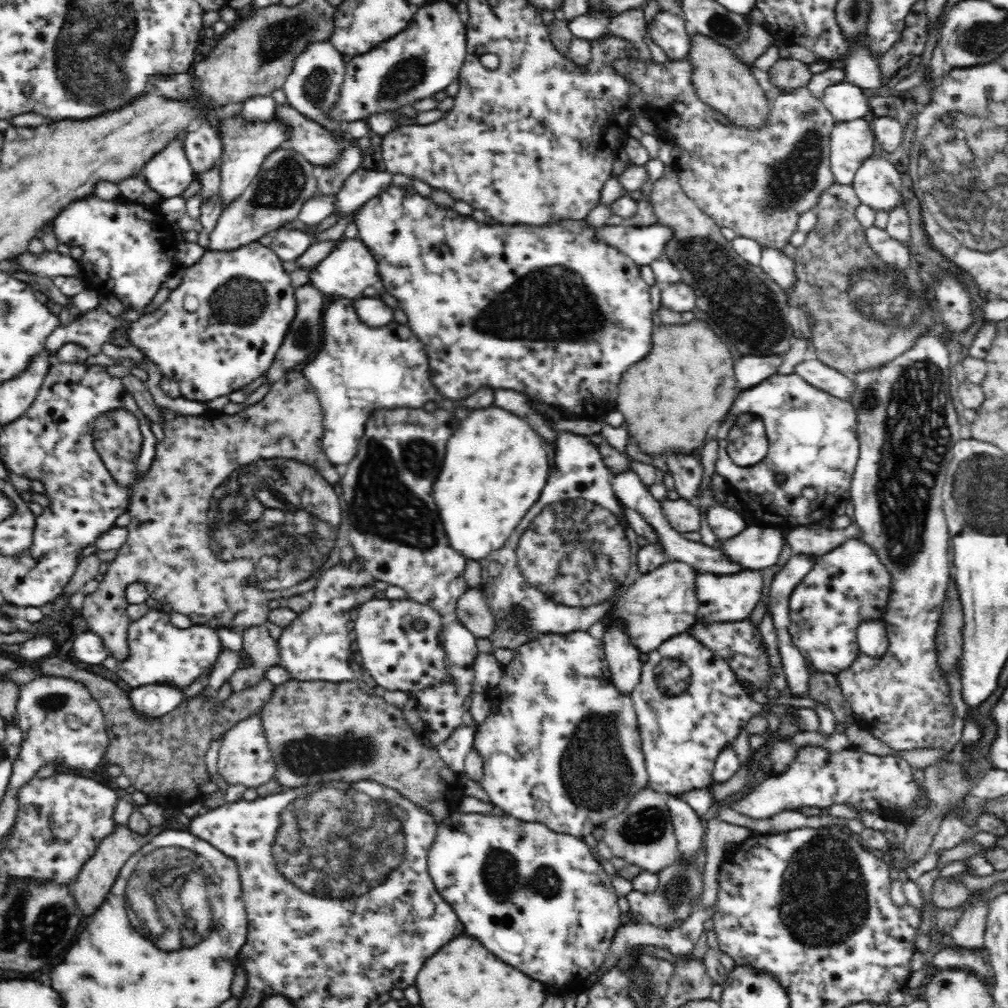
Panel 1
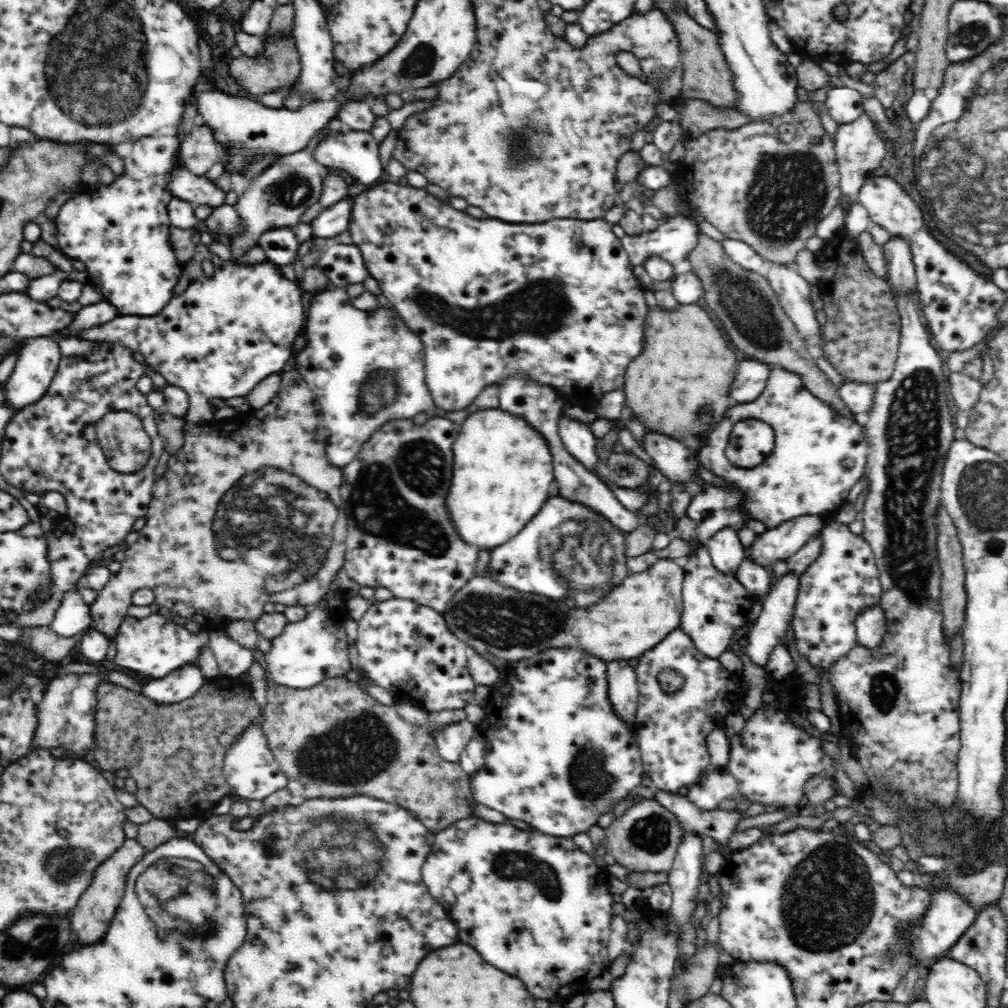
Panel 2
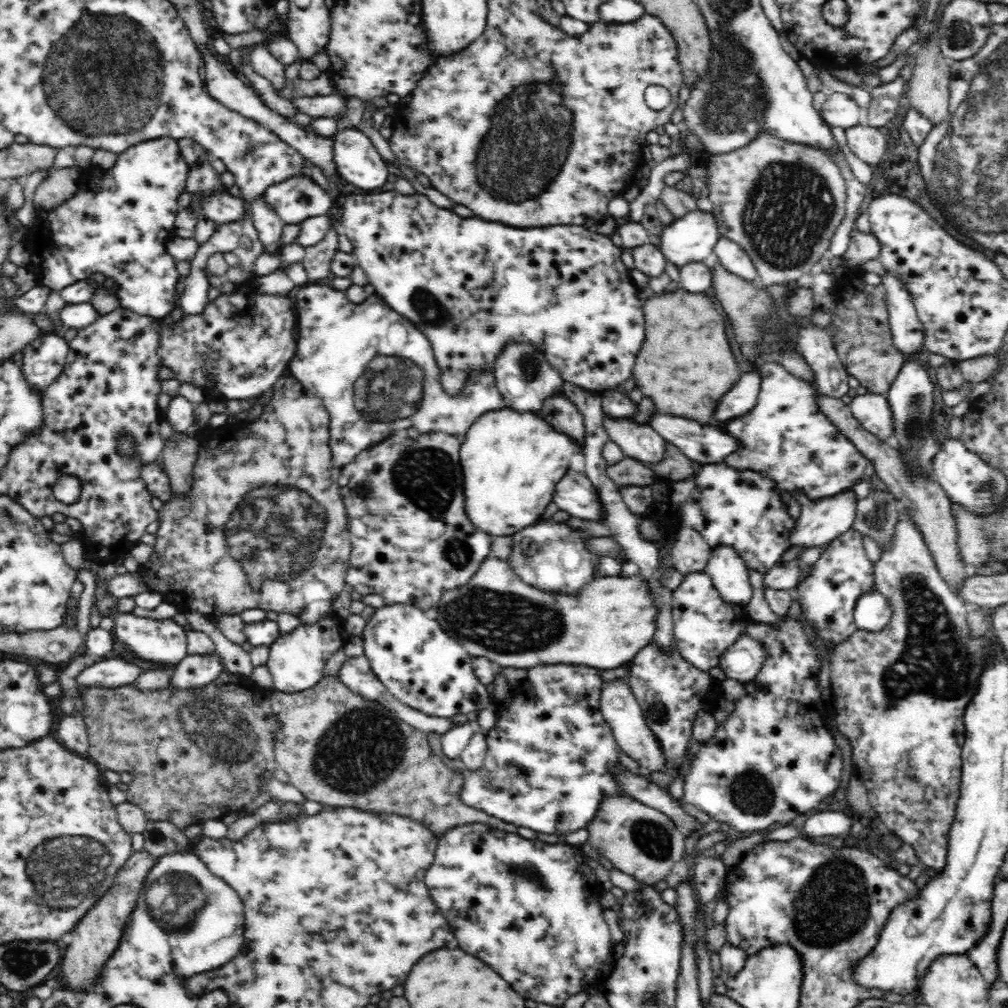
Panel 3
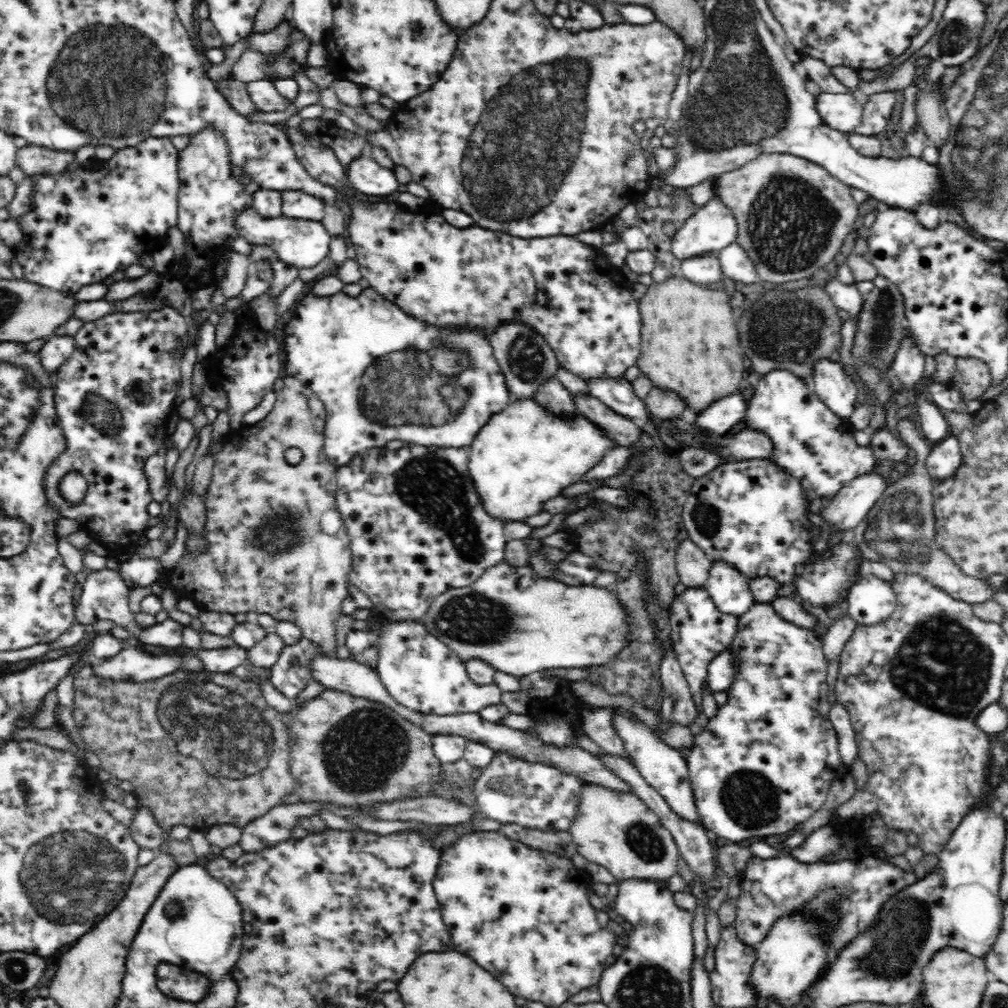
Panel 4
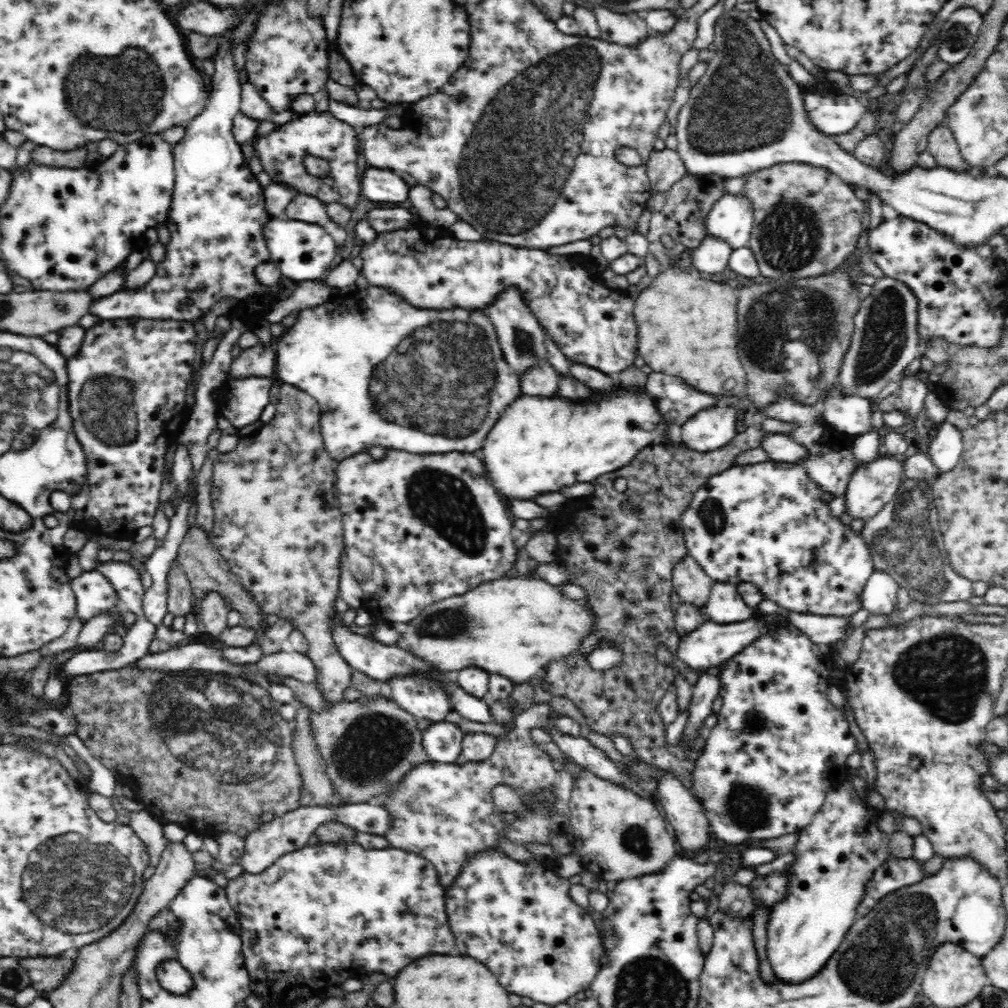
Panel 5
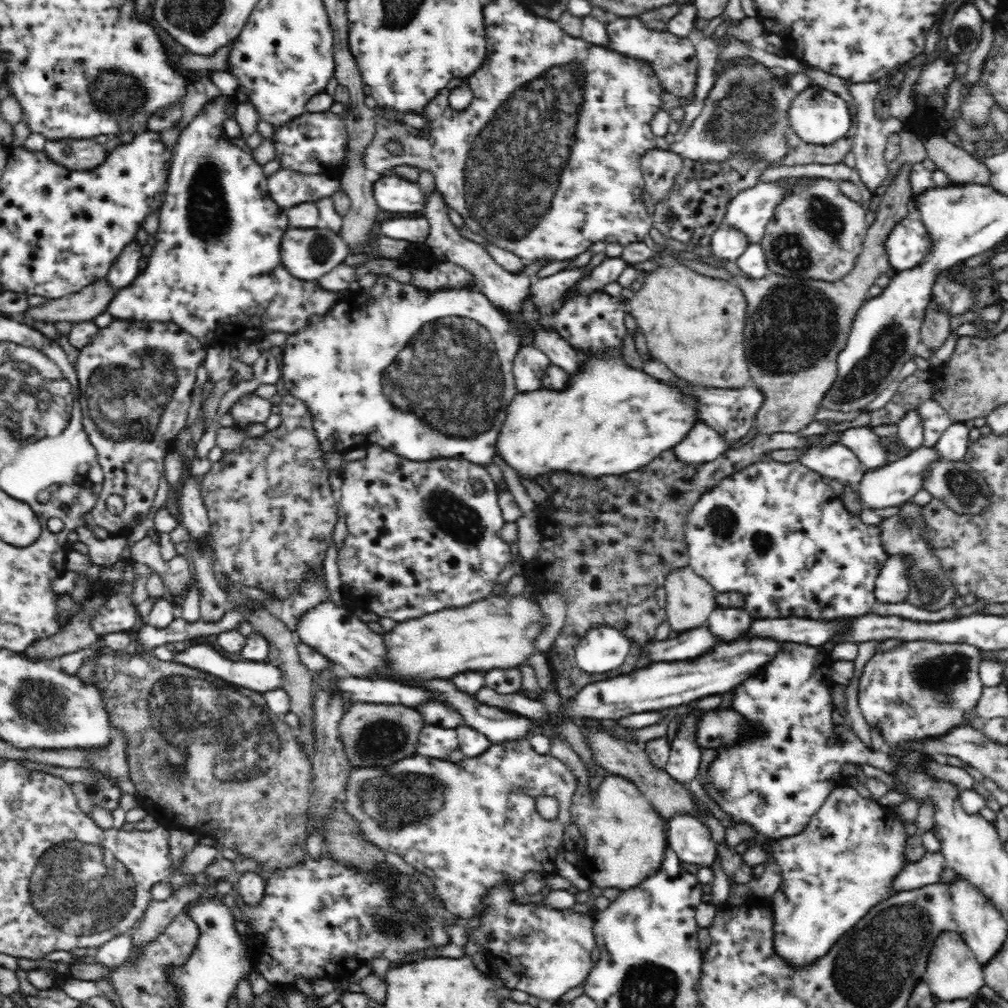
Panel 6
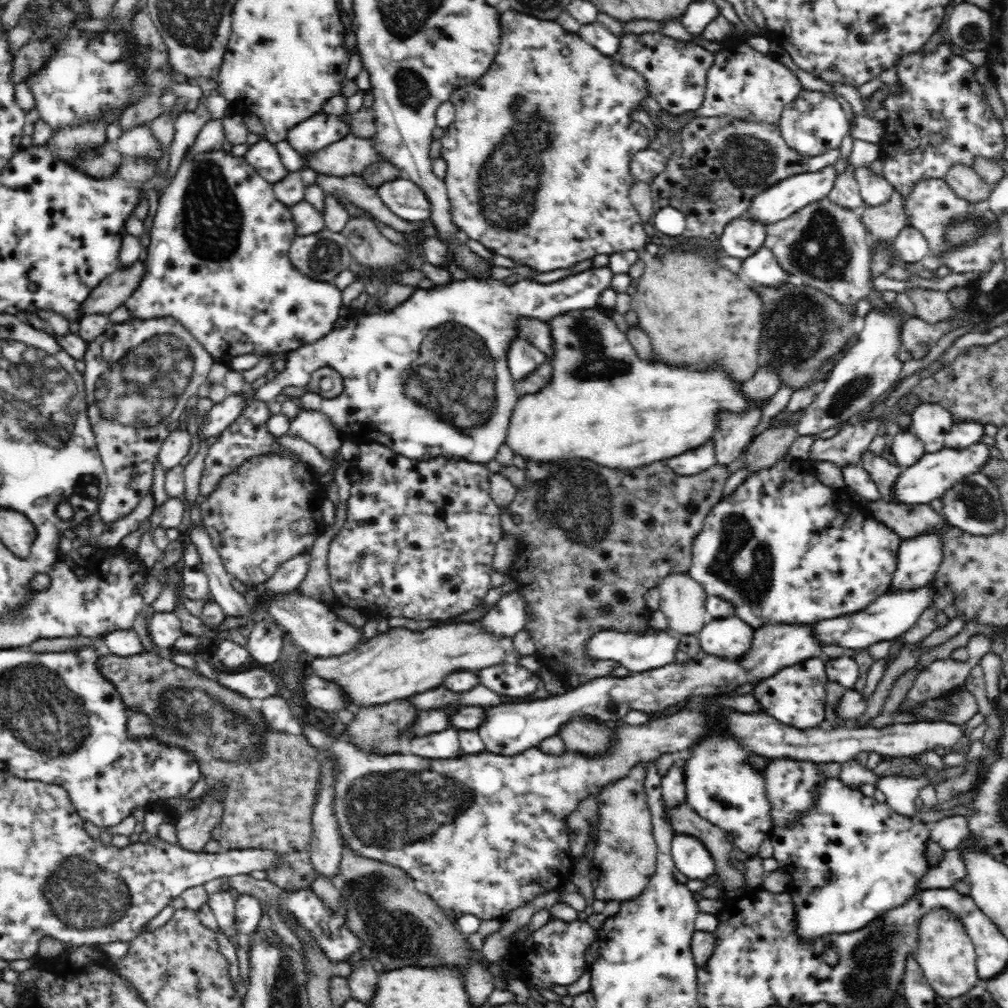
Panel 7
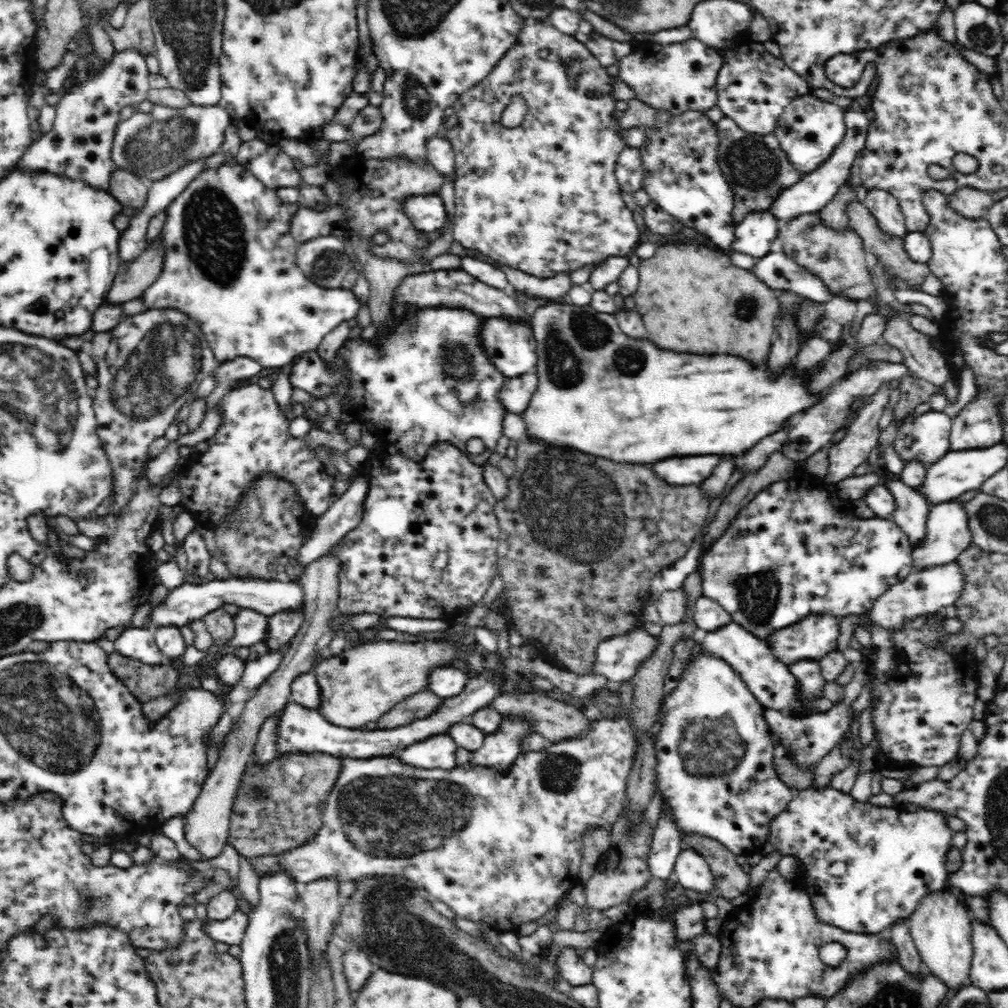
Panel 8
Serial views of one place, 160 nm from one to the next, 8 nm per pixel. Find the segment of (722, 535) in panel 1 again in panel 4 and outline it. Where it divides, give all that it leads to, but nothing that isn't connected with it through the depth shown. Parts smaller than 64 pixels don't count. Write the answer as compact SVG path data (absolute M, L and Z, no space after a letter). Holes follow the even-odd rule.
M724 562L713 564L704 587L708 591L708 595L710 595L712 601L714 601L716 608L722 613L739 617L756 604L750 592L750 579L744 577L744 575L740 574L730 564L725 564Z

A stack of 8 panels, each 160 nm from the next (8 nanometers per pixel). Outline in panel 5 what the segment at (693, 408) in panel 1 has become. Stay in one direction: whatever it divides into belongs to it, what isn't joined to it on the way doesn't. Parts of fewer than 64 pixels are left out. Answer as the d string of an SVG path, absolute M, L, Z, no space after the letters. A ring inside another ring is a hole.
M674 264L663 268L658 276L655 276L650 285L641 290L638 297L634 300L634 318L636 319L637 326L637 354L640 354L643 360L646 360L648 366L652 366L652 370L660 372L664 370L666 374L682 374L686 378L688 384L692 384L696 390L700 392L708 392L708 394L716 394L716 396L739 396L745 394L746 388L746 370L742 368L740 364L740 354L738 354L738 340L736 340L736 328L738 328L738 322L736 322L736 304L738 304L738 292L734 294L734 290L728 286L728 284L720 284L720 282L712 282L714 278L708 278L705 275L698 275L694 271L681 268Z

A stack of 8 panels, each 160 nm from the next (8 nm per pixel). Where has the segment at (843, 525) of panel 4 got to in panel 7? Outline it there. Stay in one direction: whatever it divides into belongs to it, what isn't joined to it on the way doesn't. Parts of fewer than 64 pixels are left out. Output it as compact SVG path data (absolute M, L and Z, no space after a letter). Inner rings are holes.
M986 442L975 443L965 449L946 449L924 454L914 466L902 469L898 482L894 487L896 500L898 503L906 505L928 504L936 499L941 499L948 490L954 486L962 484L967 476L974 473L980 473L985 470L985 466L992 459L992 453L989 452L989 444Z

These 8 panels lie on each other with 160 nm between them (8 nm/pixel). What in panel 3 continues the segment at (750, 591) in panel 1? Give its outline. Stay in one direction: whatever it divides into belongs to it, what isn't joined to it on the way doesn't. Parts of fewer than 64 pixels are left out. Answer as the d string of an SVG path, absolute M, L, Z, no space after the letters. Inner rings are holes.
M704 572L684 575L682 584L672 591L671 606L676 650L690 665L702 670L717 666L724 650L738 640L750 618L746 606L740 607L722 599Z

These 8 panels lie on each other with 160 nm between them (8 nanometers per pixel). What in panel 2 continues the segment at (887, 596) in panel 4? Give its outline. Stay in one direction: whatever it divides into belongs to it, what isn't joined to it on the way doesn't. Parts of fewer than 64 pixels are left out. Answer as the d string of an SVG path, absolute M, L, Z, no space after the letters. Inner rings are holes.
M879 604L862 610L855 621L858 643L868 649L876 648L886 632L886 620L885 612Z

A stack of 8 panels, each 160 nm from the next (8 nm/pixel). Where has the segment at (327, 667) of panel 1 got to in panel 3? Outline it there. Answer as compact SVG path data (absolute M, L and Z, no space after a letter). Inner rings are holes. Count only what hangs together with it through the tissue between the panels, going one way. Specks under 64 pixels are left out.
M333 614L317 623L300 623L291 633L280 633L270 645L267 669L271 674L273 689L283 693L299 693L318 684L326 660L345 644L346 634L342 621Z

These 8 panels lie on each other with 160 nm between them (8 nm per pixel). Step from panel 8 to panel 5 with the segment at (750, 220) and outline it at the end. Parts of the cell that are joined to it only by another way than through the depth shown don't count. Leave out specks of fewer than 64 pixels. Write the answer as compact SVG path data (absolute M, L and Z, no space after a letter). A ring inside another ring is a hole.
M706 236L698 248L691 250L692 268L698 275L727 272L730 255L734 250L729 242L715 236Z

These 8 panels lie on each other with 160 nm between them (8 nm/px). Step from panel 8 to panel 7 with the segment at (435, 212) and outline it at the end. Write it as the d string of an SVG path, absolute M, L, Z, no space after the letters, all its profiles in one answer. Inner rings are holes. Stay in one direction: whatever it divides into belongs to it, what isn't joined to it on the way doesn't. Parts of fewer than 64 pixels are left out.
M399 177L382 183L376 189L384 204L399 218L412 223L430 220L430 201L415 182Z

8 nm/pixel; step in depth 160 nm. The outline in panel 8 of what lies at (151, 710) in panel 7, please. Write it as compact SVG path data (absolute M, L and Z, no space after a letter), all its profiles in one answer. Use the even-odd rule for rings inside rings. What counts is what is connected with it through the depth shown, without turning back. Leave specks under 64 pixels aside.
M115 650L108 655L107 665L140 703L168 694L178 682L176 669L166 665L148 665L122 656ZM286 753L278 754L268 765L256 765L251 761L243 772L239 782L237 796L230 817L227 842L234 846L237 852L244 857L252 858L260 855L279 855L289 850L297 849L316 836L322 826L322 810L327 794L335 785L342 768L342 759L329 754L318 753ZM259 786L263 790L263 799L254 799L252 790Z

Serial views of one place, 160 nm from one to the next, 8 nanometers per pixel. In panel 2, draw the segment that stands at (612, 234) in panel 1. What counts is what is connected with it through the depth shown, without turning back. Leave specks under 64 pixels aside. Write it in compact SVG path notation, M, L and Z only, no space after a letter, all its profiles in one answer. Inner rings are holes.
M676 216L667 218L654 232L625 235L622 243L634 267L642 265L648 256L659 256L674 268L696 248L699 234L695 221Z

